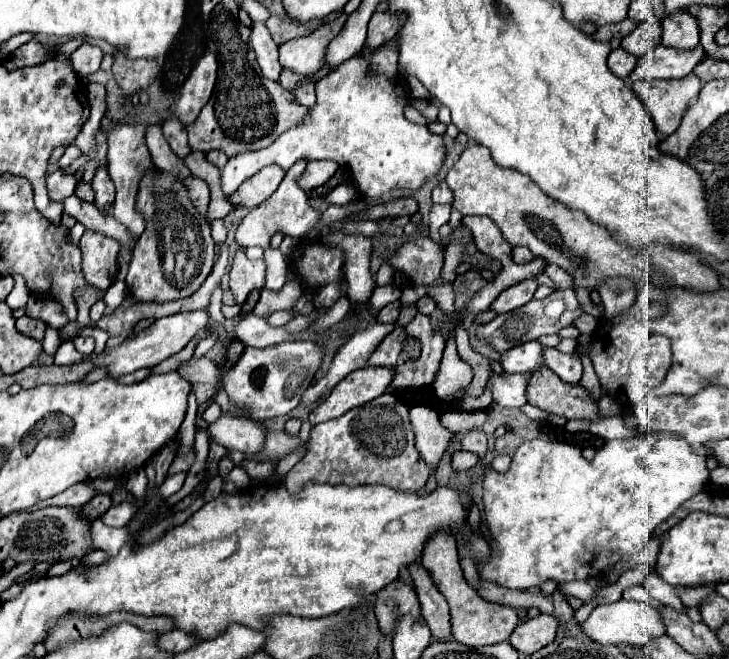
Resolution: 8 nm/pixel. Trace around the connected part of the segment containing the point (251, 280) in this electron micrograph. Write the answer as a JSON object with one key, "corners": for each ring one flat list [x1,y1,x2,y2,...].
{"corners":[[243,249,237,251,233,265,231,265,231,291,235,295,237,303,243,303,247,299,247,295,253,289,261,289,265,281,265,263,263,259,259,261,249,261,243,253]]}

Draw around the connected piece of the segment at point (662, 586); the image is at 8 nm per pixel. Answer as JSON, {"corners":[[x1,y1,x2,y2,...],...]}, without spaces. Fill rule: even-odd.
{"corners":[[651,573,651,575,645,577,645,587,647,587,647,591,649,591,649,595,653,599,657,599,657,601,661,601,665,605,671,605,673,609,679,609,681,613,687,613,685,605,677,597,677,587,665,583,657,573]]}

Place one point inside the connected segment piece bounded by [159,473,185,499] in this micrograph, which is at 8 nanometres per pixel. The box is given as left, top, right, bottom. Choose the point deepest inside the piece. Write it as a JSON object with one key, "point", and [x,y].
{"point":[173,483]}

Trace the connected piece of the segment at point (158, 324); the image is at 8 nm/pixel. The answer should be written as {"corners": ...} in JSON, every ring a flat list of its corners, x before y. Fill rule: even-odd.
{"corners":[[207,309,201,311,191,311,191,313,175,313,163,319,157,319,151,327,143,329,131,339,125,339,117,349,113,349,109,355,91,355,89,361,93,361,97,367,107,367,111,377,133,373,143,367,153,367,167,357,179,353,191,339,203,339,207,335,223,335,221,327,211,321,211,315]]}

